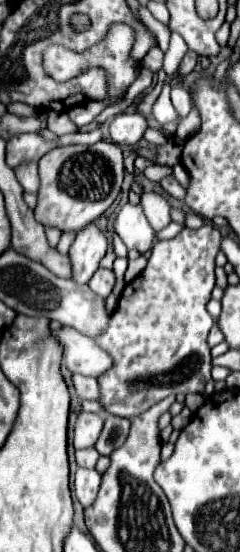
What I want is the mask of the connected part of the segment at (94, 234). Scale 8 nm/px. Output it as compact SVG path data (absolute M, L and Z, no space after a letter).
M88 224L78 234L74 244L70 246L70 260L74 268L74 282L86 284L100 266L108 248L106 234L96 226Z

